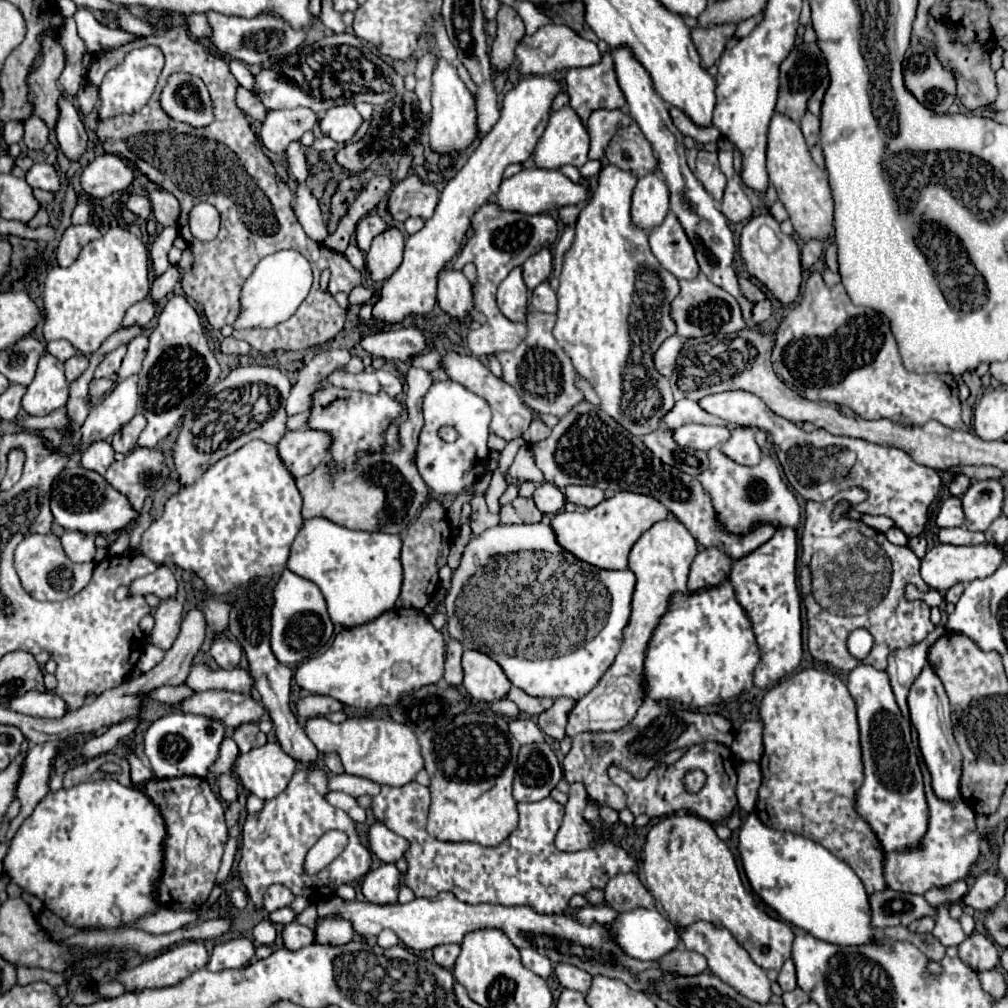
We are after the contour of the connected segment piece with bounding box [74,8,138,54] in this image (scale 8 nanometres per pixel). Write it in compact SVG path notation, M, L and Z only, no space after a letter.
M78 8L74 14L74 20L78 26L78 36L84 40L90 54L96 52L96 48L118 48L120 44L126 44L128 40L138 38L120 28L108 28L100 24L88 8Z

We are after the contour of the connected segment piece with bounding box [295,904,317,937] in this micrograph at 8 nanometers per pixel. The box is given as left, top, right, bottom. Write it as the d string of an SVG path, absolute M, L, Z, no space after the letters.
M311 904L309 907L307 907L304 911L302 911L300 914L297 915L295 922L306 925L314 933L314 936L316 937L316 932L315 932L315 922L317 919L317 912L316 912L316 905Z

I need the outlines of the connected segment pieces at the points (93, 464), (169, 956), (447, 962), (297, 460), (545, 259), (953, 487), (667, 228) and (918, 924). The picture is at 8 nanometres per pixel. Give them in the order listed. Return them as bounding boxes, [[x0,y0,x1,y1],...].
[[82,442,114,474],[116,942,206,992],[432,944,460,970],[278,430,332,478],[524,248,552,290],[950,476,970,496],[648,212,698,280],[910,916,934,934]]

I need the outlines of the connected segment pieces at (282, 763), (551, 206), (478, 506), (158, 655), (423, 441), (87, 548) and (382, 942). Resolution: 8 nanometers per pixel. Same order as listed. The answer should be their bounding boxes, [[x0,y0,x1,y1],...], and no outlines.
[[232,742,298,800],[492,168,588,214],[470,496,498,536],[140,646,164,672],[416,380,492,494],[60,532,94,575],[377,930,399,949]]

